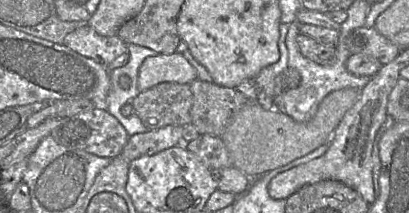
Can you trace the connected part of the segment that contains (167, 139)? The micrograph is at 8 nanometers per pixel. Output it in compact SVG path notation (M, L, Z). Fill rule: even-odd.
M165 126L132 135L120 155L127 163L142 156L155 155L165 149L182 145L182 133L182 126Z

